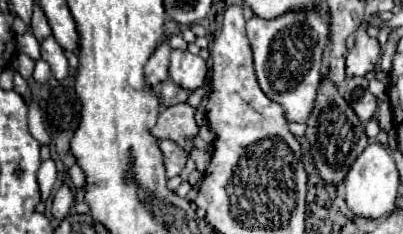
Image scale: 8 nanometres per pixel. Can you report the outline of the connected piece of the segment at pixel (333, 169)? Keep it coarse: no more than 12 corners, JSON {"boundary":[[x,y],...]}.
{"boundary":[[328,78],[306,138],[336,186],[368,144],[364,124]]}

